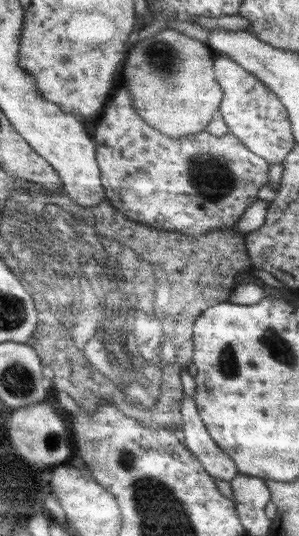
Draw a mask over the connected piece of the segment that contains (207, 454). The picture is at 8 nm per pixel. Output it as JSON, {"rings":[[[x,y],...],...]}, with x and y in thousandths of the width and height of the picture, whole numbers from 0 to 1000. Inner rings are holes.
{"rings":[[[615,733],[609,746],[605,795],[615,806],[615,826],[649,845],[649,853],[676,864],[682,881],[712,894],[769,899],[799,881],[783,858],[716,826],[659,767],[635,737]]]}

